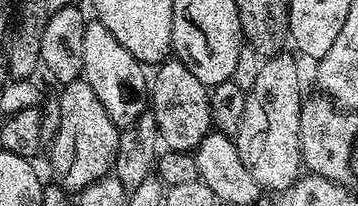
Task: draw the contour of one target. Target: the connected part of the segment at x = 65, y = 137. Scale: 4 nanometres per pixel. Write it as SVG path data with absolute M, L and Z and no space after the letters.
M85 78L73 80L61 91L62 93L57 97L60 102L60 130L56 130L56 142L48 145L50 164L54 167L53 179L67 190L81 190L92 182L96 182L100 177L111 175L114 167L114 155L118 149L120 129L112 122L112 118L108 118L108 110L104 110L100 98L96 98L92 86L88 86Z

